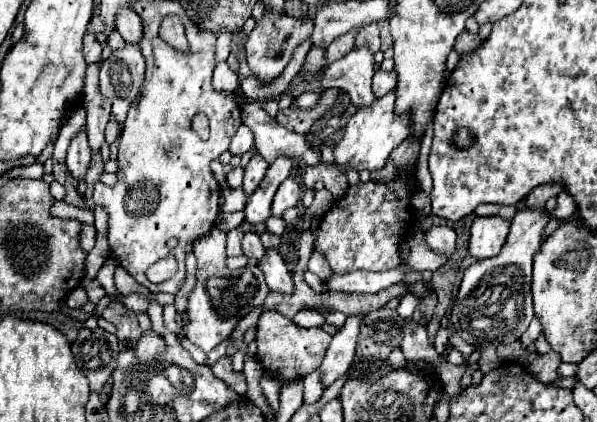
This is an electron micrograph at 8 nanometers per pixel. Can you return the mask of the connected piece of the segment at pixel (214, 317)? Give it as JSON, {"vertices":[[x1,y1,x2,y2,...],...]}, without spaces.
{"vertices":[[212,228,204,238,194,242,194,254,198,258,198,284,188,300,188,324,184,326,184,332,194,346,202,352,210,352,232,334,236,324,248,312,258,310,264,304,270,290,264,282,260,266,246,266,234,272,226,270,226,232,220,232,218,228]]}

